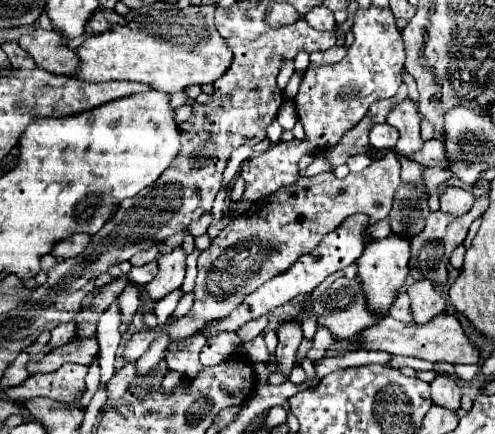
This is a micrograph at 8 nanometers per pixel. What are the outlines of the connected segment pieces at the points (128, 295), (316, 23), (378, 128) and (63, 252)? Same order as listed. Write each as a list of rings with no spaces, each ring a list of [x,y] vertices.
[[[132,282],[120,294],[120,310],[124,314],[122,322],[132,322],[132,316],[138,312],[138,308],[140,308],[140,288],[142,288],[140,284]]]
[[[316,6],[316,8],[310,10],[304,18],[306,18],[306,22],[308,22],[312,28],[316,28],[316,30],[334,30],[334,26],[336,26],[332,10],[328,10],[326,6]]]
[[[376,124],[370,130],[370,144],[378,150],[386,150],[386,148],[394,148],[398,140],[398,130],[394,130],[394,126],[390,124]]]
[[[74,234],[66,240],[60,240],[54,244],[52,248],[52,256],[56,258],[72,258],[72,256],[78,256],[84,248],[86,248],[86,242],[88,242],[88,234]]]

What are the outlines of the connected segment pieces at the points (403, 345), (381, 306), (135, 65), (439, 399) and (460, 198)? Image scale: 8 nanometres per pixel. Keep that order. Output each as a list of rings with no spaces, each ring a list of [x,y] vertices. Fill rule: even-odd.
[[[438,314],[426,324],[406,324],[398,322],[392,316],[386,316],[378,324],[364,328],[358,336],[358,344],[362,350],[384,350],[394,356],[414,356],[428,362],[452,362],[452,364],[474,364],[478,362],[478,350],[464,336],[464,330],[456,316]]]
[[[390,234],[386,238],[366,242],[362,258],[358,258],[358,276],[362,280],[362,290],[366,290],[366,300],[370,302],[370,310],[374,310],[376,314],[388,314],[396,290],[408,278],[410,270],[408,262],[410,262],[410,240],[400,234]]]
[[[216,6],[158,10],[156,18],[146,16],[146,24],[140,24],[140,30],[134,24],[116,24],[106,32],[92,34],[76,50],[80,66],[74,78],[86,82],[130,80],[166,94],[192,84],[212,84],[232,62],[232,52],[214,26],[214,10]]]
[[[438,374],[432,380],[432,400],[438,406],[458,410],[460,408],[460,386],[446,374]]]
[[[446,184],[446,188],[440,194],[440,210],[442,212],[450,212],[452,216],[468,212],[472,208],[472,204],[474,204],[472,192],[464,190],[460,186]]]

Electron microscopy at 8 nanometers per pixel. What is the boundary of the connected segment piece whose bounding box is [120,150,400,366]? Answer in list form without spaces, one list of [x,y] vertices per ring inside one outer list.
[[[388,150],[386,156],[370,164],[366,170],[348,174],[344,180],[338,180],[332,172],[304,176],[298,178],[294,186],[270,194],[270,198],[258,202],[258,206],[252,206],[246,214],[242,214],[238,222],[232,222],[220,230],[212,246],[200,254],[198,278],[194,286],[196,300],[190,314],[180,318],[170,316],[162,326],[134,332],[124,344],[120,364],[136,364],[136,360],[152,346],[160,334],[166,334],[170,342],[180,340],[200,330],[206,320],[224,318],[230,314],[230,310],[234,310],[234,306],[238,306],[238,302],[242,302],[242,298],[252,294],[256,286],[262,286],[262,282],[286,272],[302,254],[314,250],[314,246],[318,246],[318,242],[350,214],[370,214],[370,224],[386,218],[398,186],[398,160],[396,154]]]

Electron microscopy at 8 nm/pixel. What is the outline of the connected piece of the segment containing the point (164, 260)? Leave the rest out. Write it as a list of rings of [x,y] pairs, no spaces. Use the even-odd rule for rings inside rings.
[[[174,248],[172,252],[166,252],[158,258],[158,276],[146,286],[150,298],[164,298],[170,290],[176,290],[182,286],[184,274],[186,274],[186,252],[184,248]]]

